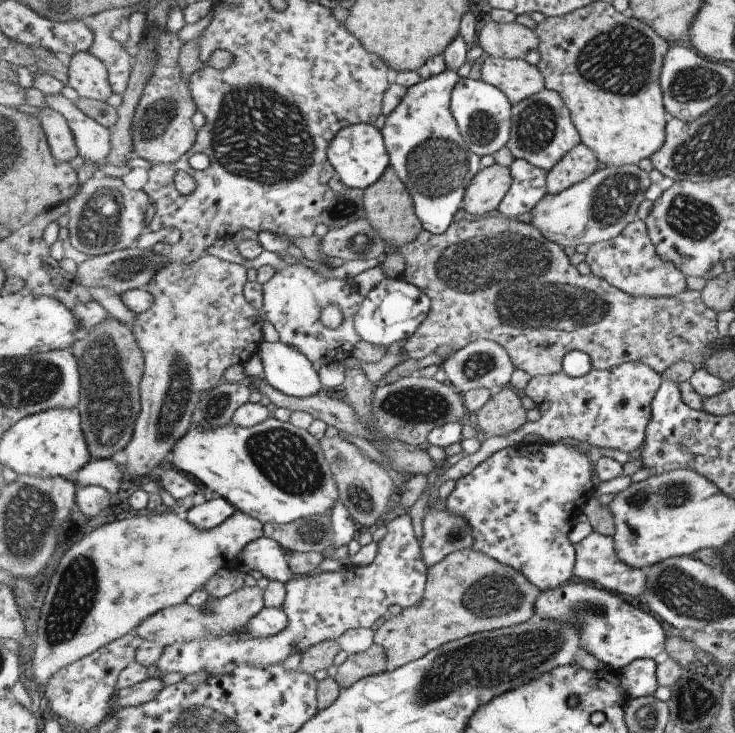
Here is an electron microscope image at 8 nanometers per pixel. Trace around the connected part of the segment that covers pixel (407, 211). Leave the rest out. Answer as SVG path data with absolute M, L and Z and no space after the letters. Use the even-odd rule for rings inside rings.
M392 164L388 166L387 172L375 184L364 191L367 220L380 232L390 250L400 249L417 240L424 231L424 224L417 216L412 192L397 174L396 168Z

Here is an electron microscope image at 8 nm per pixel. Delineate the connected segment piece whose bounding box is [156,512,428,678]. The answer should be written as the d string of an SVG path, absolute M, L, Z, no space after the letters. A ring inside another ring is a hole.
M406 512L386 524L387 533L378 543L378 552L370 565L366 567L347 566L336 571L319 571L314 575L295 575L286 582L287 596L282 609L287 613L288 626L279 634L268 637L253 637L245 640L221 638L217 640L189 641L168 645L162 652L162 657L156 662L157 667L164 673L181 672L193 674L204 669L209 676L228 675L236 667L250 664L254 667L264 668L272 665L282 665L295 650L302 656L312 647L323 641L339 640L343 634L359 627L371 628L377 620L385 620L390 616L391 606L398 604L407 608L415 606L424 599L426 582L428 579L428 566L422 555L422 545L416 540L413 518Z

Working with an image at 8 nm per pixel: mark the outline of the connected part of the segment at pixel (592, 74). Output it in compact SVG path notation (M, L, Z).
M607 1L594 2L565 16L546 17L535 31L540 36L539 61L535 66L543 74L546 88L561 93L582 142L596 152L603 166L636 165L661 150L669 119L660 81L670 49L665 37L645 21L621 14Z

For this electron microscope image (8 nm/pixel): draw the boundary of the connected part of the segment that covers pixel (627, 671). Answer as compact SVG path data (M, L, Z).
M637 659L622 670L622 685L630 692L632 699L649 696L657 690L660 685L656 675L658 661Z

